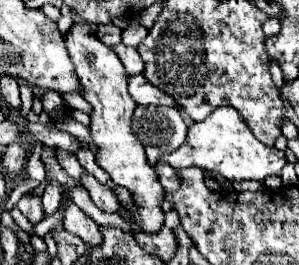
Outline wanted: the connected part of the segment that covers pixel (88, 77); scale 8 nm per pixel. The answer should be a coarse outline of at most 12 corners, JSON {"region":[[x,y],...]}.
{"region":[[88,24],[68,56],[92,106],[96,164],[132,196],[128,220],[164,226],[164,188],[132,132],[128,74]]}

